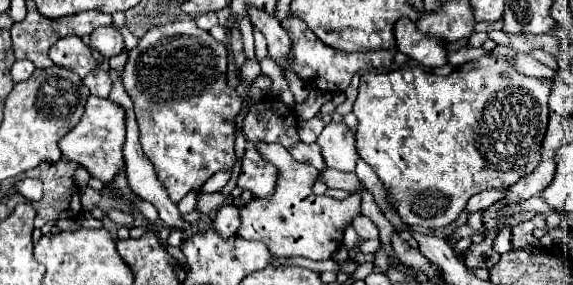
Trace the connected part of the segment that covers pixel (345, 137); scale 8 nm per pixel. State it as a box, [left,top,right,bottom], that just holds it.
[317,124,357,172]

